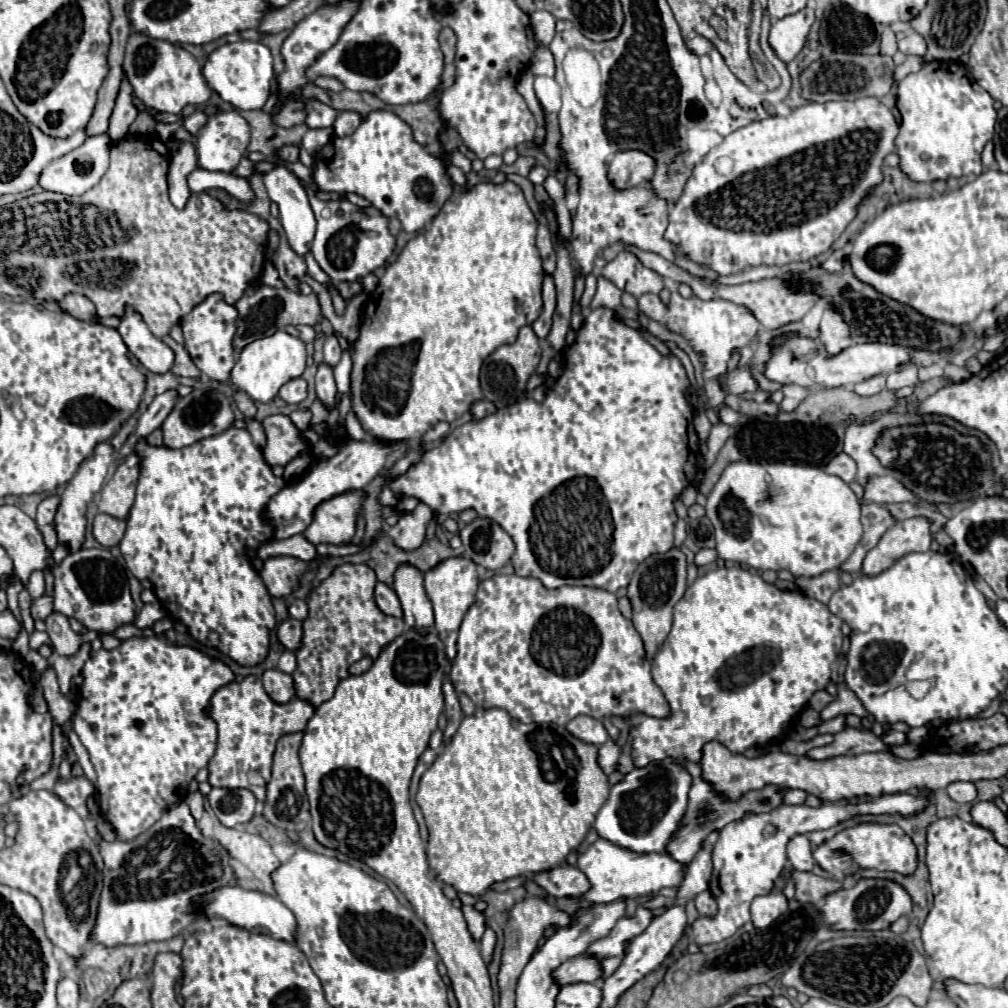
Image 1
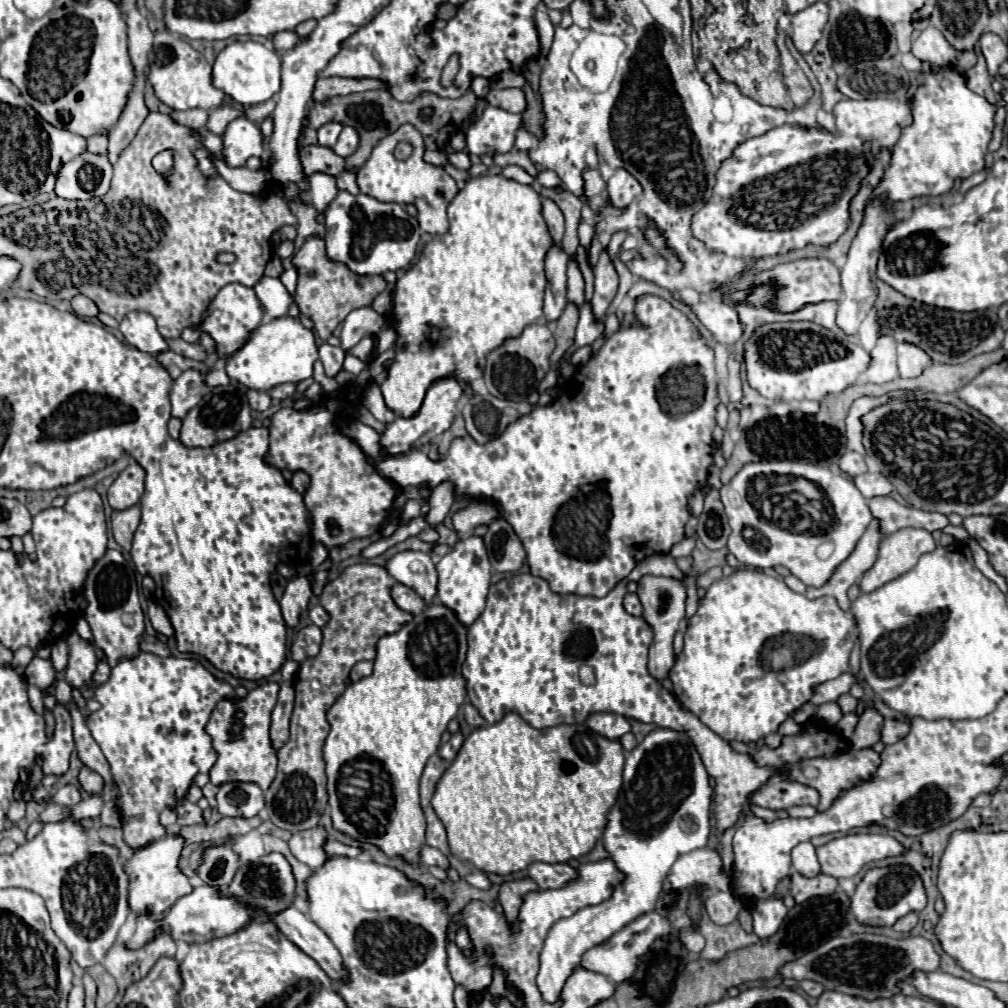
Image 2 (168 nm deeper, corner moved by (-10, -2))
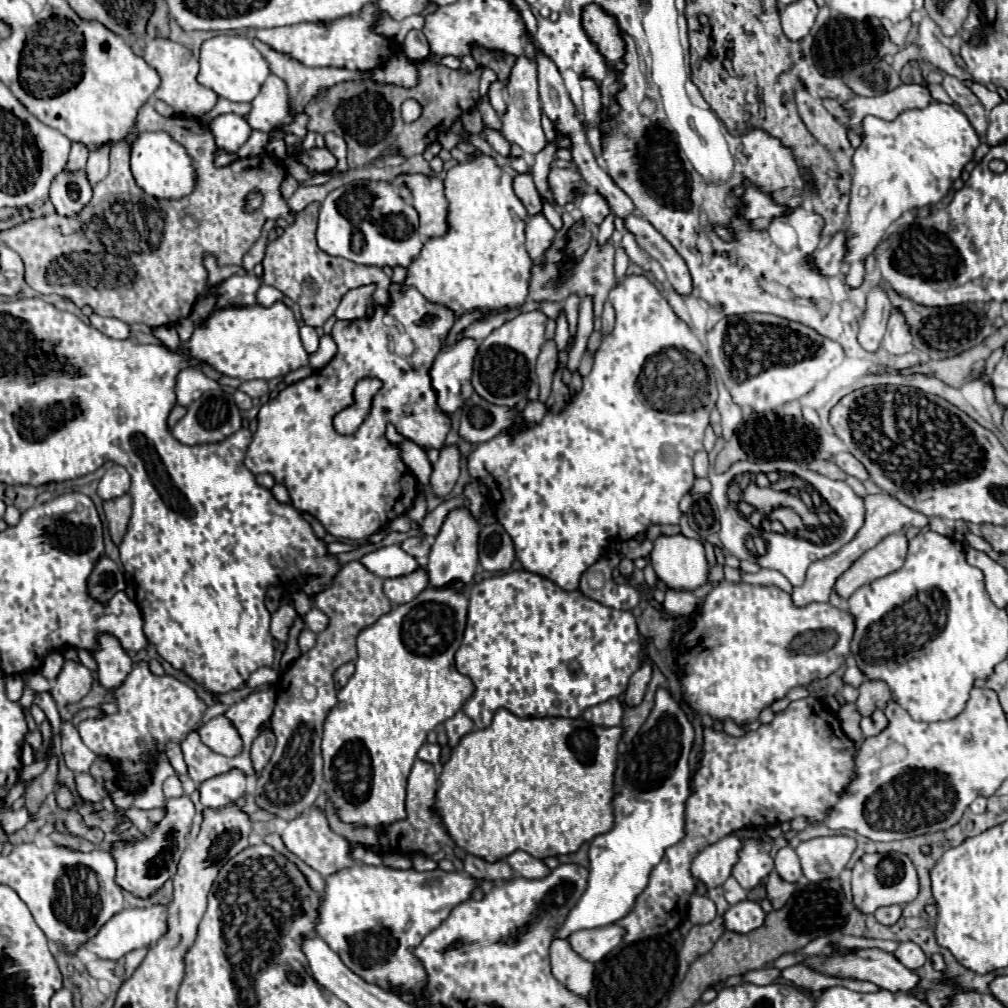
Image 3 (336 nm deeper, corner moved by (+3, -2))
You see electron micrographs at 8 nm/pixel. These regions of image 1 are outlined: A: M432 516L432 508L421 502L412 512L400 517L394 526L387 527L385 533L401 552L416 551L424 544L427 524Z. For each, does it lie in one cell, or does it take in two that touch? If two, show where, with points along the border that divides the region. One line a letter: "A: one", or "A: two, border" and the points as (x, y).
A: one

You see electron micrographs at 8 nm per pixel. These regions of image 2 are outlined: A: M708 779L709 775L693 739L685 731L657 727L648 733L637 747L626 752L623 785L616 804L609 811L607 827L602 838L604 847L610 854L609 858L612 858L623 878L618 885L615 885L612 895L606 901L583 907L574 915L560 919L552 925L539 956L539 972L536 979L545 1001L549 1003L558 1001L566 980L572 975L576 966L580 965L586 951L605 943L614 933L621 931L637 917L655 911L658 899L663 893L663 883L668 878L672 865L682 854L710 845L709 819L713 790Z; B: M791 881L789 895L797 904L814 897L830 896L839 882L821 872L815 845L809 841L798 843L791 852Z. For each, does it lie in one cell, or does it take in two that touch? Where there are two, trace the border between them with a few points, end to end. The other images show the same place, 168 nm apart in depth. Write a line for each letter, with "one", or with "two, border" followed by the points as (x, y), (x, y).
A: one
B: two, border (792, 871), (794, 870), (808, 877), (814, 876), (820, 871)

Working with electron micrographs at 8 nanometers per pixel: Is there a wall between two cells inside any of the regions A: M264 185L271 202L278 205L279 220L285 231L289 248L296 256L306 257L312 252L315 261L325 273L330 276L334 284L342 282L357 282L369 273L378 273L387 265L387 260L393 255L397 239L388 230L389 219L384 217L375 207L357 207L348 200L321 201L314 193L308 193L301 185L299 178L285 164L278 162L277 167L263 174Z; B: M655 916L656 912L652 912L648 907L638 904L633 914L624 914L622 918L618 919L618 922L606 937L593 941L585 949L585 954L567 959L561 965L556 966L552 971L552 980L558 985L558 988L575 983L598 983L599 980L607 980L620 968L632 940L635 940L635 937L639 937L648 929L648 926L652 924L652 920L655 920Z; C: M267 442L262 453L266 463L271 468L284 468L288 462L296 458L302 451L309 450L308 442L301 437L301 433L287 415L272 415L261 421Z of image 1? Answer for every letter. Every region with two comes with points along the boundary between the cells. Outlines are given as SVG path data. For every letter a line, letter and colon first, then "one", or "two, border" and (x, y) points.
A: two, border (310, 193), (308, 199), (316, 222), (310, 247), (311, 251)
B: two, border (584, 955), (591, 956), (596, 961), (597, 967), (600, 970), (600, 979)
C: one

